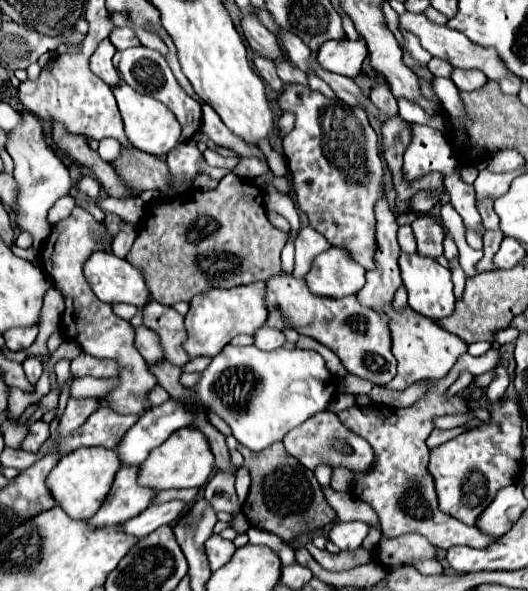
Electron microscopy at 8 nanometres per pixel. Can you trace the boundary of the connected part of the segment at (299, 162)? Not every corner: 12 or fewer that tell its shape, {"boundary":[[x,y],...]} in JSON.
{"boundary":[[278,96],[300,210],[374,268],[384,170],[366,110]]}

